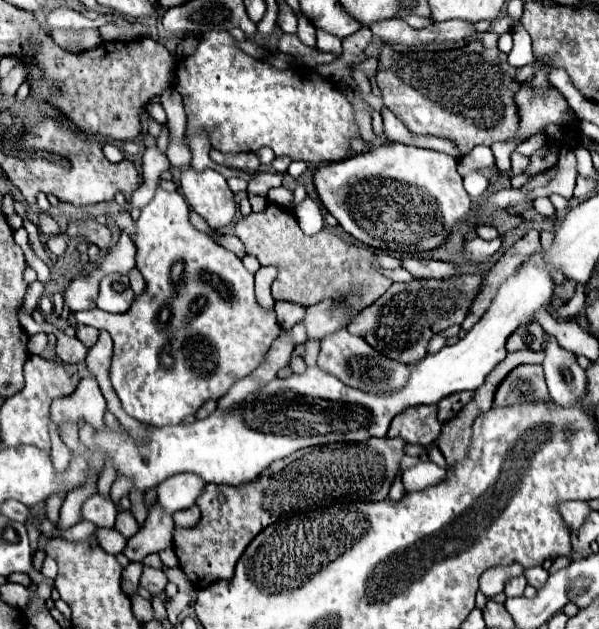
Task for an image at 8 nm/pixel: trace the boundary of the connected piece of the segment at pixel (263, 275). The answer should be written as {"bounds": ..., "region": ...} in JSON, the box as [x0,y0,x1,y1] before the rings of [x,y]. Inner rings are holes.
{"bounds":[255,265,277,307],"region":[[[273,265],[269,267],[259,267],[259,271],[255,273],[255,295],[257,301],[261,303],[261,307],[273,307],[275,299],[271,297],[271,283],[277,277],[277,269]]]}

